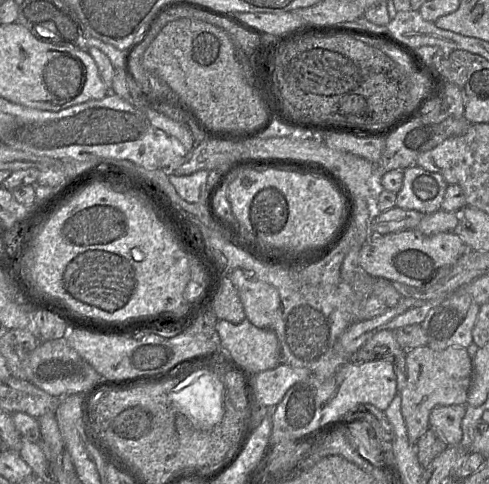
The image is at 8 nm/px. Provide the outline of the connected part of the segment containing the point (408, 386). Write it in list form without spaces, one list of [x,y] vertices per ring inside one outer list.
[[[420,346],[406,351],[406,383],[400,396],[401,414],[404,419],[407,435],[412,444],[429,426],[431,410],[436,406],[466,405],[470,388],[473,359],[467,348],[448,347],[444,350],[433,350],[428,346]]]

